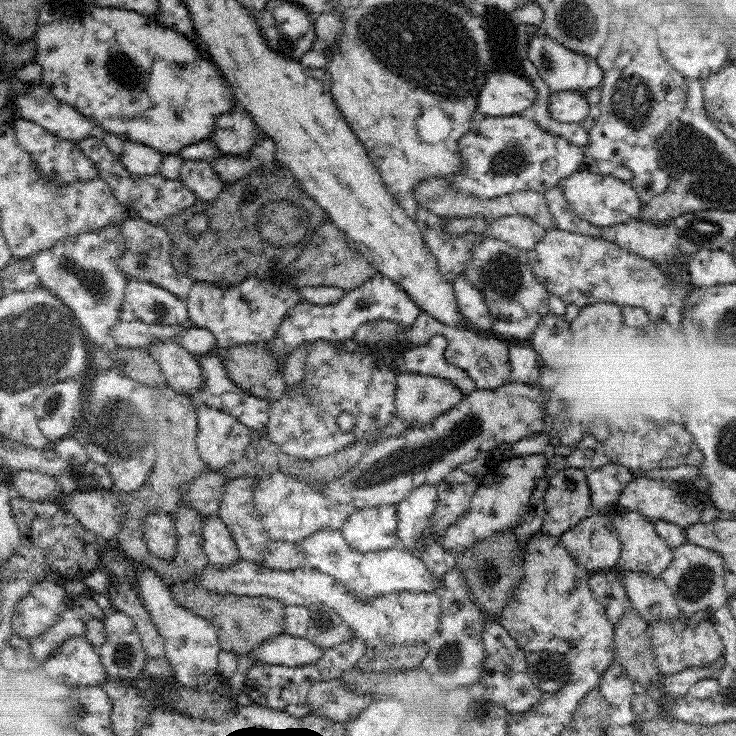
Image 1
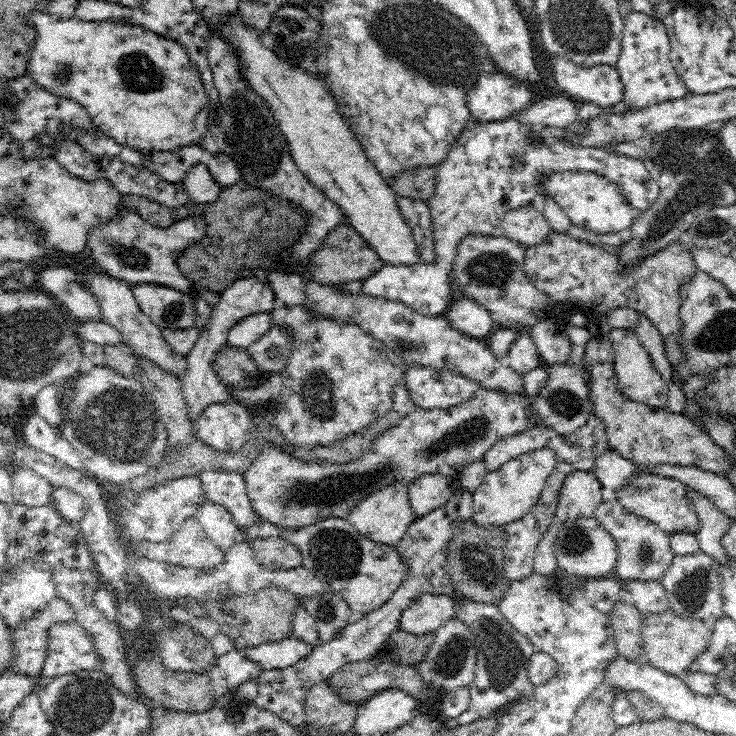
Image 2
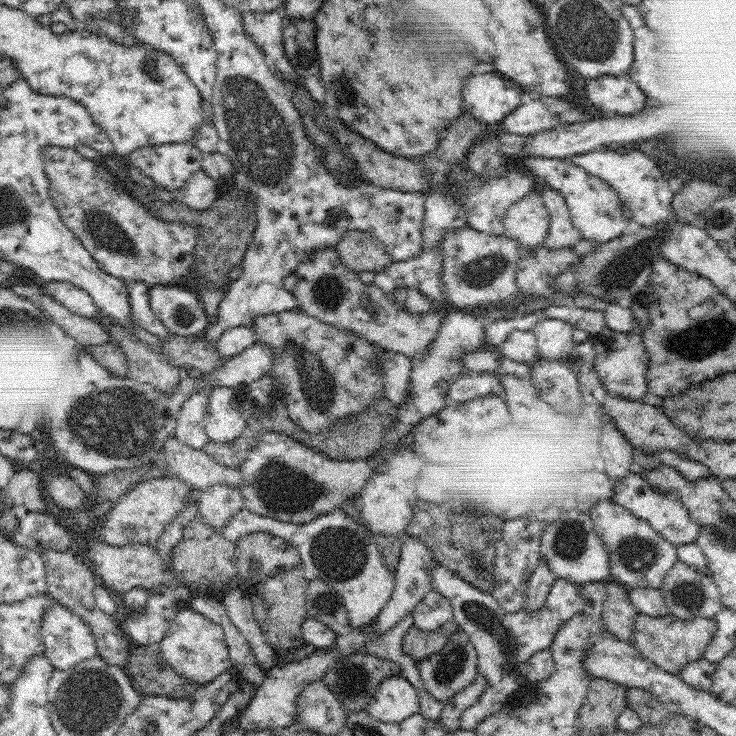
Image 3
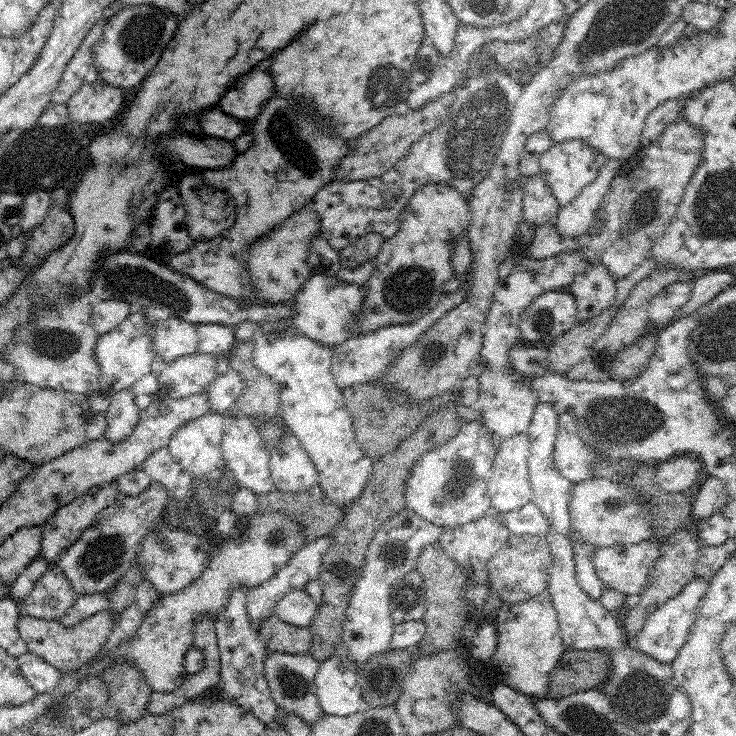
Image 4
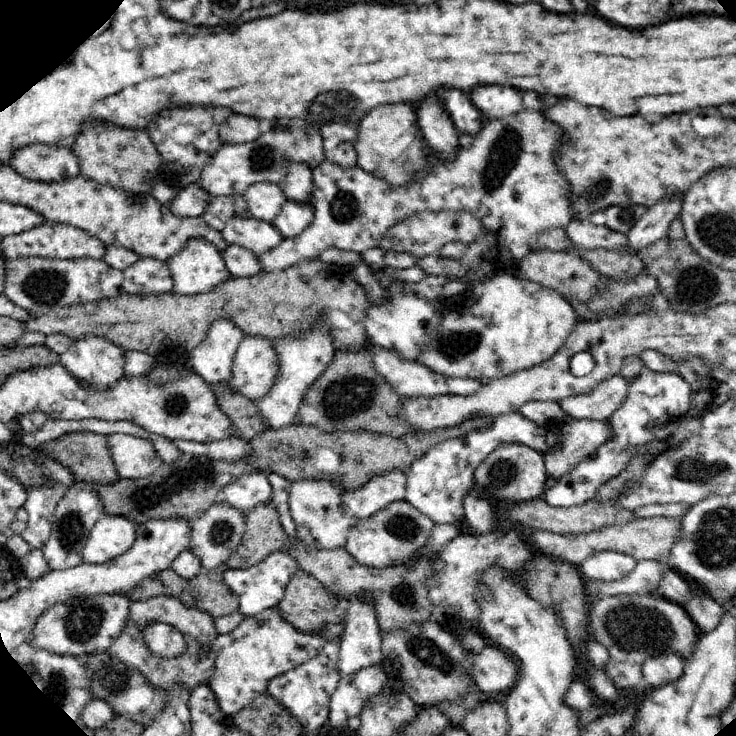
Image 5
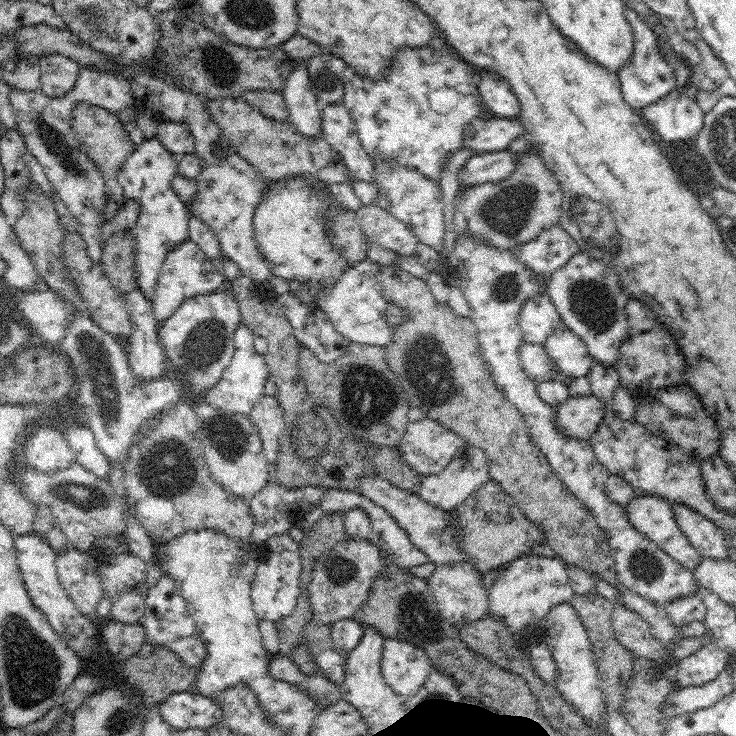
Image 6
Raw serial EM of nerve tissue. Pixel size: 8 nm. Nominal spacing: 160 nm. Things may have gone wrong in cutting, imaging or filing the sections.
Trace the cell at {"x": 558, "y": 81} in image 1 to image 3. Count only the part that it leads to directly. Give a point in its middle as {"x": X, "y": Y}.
{"x": 617, "y": 95}

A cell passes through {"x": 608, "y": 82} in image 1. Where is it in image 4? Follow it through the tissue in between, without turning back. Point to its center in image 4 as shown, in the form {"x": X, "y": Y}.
{"x": 79, "y": 71}

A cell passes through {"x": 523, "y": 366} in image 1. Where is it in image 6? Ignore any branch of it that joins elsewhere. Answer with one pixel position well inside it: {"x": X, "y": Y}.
{"x": 539, "y": 318}

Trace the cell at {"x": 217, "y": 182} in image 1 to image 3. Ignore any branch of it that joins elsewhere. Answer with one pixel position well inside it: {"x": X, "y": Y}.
{"x": 201, "y": 192}

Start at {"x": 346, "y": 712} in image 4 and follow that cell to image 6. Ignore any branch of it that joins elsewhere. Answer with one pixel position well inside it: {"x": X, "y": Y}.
{"x": 406, "y": 667}

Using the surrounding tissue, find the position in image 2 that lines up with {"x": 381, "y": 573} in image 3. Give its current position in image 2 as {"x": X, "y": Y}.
{"x": 381, "y": 573}

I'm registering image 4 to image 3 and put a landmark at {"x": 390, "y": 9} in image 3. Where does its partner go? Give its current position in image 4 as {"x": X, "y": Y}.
{"x": 345, "y": 9}

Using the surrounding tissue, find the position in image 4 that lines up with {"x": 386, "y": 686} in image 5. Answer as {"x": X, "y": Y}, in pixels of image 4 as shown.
{"x": 623, "y": 557}

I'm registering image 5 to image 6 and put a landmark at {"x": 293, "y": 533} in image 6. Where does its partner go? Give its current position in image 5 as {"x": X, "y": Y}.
{"x": 289, "y": 531}

